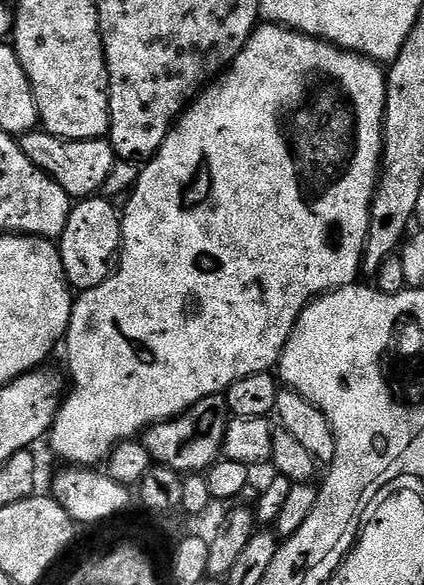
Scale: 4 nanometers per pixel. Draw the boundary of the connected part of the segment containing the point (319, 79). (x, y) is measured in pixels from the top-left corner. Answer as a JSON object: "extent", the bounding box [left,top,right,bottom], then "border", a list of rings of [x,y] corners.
{"extent":[49,22,387,469],"border":[[[264,22],[256,26],[222,78],[210,89],[204,90],[179,116],[155,152],[154,159],[140,170],[144,171],[131,191],[131,200],[121,211],[123,245],[117,270],[104,283],[82,292],[72,302],[65,348],[67,371],[75,382],[75,388],[62,396],[49,432],[51,451],[57,458],[64,459],[67,462],[64,464],[75,469],[98,468],[99,462],[110,456],[116,443],[134,440],[155,423],[176,419],[205,397],[224,394],[234,383],[241,381],[241,377],[271,371],[278,364],[279,354],[285,349],[300,313],[312,299],[328,291],[350,287],[358,280],[355,278],[360,278],[363,250],[369,233],[371,202],[375,186],[379,184],[379,165],[383,162],[386,100],[387,77],[376,60],[366,59],[356,51],[345,51],[326,39],[315,39],[302,31],[280,27],[278,23]]]}

